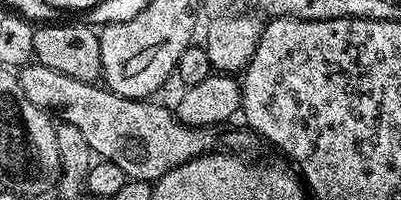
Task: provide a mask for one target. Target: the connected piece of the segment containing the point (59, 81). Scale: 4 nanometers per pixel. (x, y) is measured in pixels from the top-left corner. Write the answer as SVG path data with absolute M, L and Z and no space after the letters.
M35 62L19 71L18 86L23 99L56 115L63 123L76 126L85 135L93 155L114 162L131 180L158 181L170 170L219 148L247 153L247 131L228 132L220 140L216 128L185 125L171 109L157 101L128 99L103 85L84 83Z

